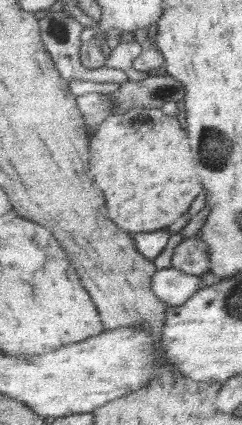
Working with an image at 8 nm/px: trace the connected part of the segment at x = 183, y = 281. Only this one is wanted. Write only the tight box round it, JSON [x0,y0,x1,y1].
[154,266,202,306]

